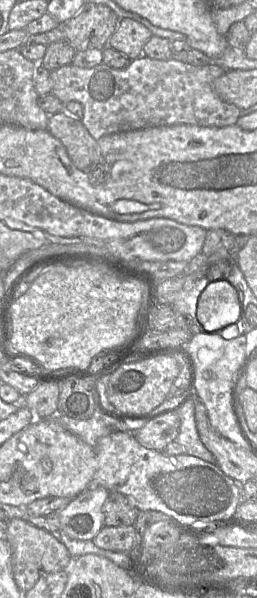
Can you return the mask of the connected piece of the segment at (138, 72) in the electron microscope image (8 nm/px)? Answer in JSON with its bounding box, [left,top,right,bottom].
[50,55,241,141]

